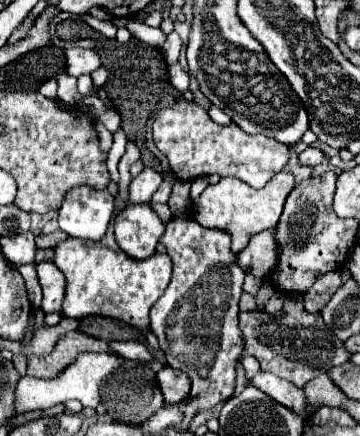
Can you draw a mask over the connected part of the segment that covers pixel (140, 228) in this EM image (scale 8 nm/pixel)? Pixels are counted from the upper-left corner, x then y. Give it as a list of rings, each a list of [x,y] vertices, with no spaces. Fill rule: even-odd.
[[[129,204],[117,214],[113,230],[119,248],[127,256],[145,260],[155,252],[155,246],[165,232],[165,224],[149,204]]]

